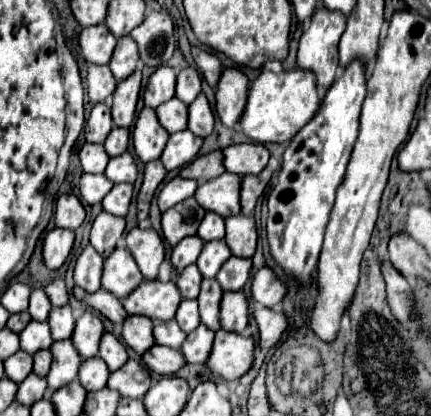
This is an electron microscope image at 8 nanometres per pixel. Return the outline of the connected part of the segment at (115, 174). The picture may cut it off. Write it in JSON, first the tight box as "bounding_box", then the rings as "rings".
{"bounding_box":[104,152,138,184],"rings":[[[124,152],[124,154],[120,154],[120,156],[110,158],[104,174],[106,174],[106,178],[110,178],[114,184],[118,184],[118,182],[134,184],[136,176],[138,176],[138,168],[136,168],[136,162],[134,162],[132,154],[130,154],[130,152]]]}

